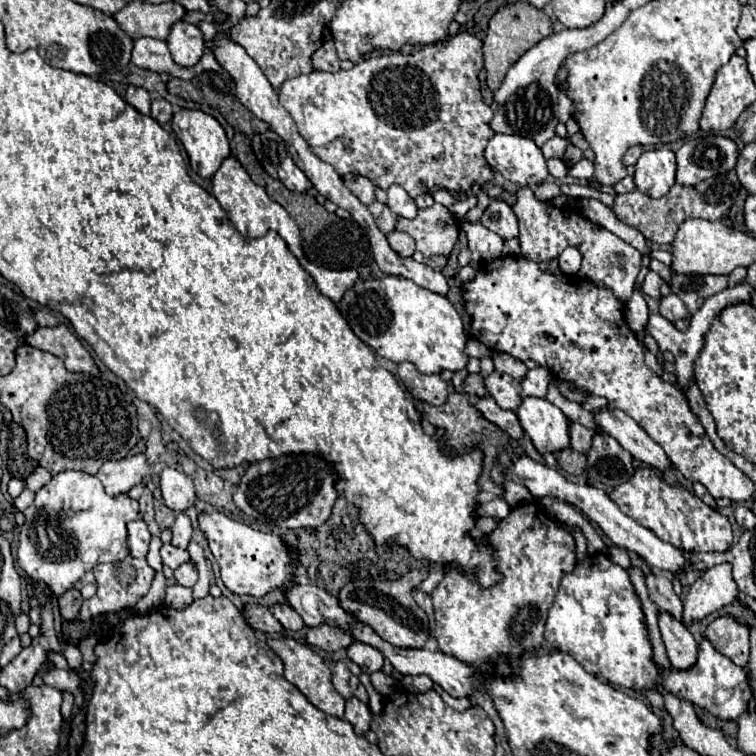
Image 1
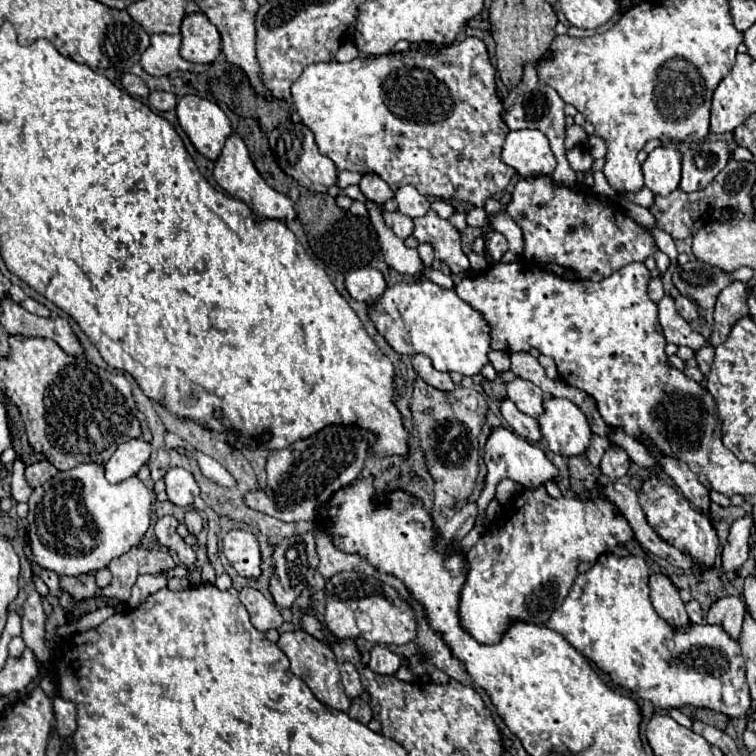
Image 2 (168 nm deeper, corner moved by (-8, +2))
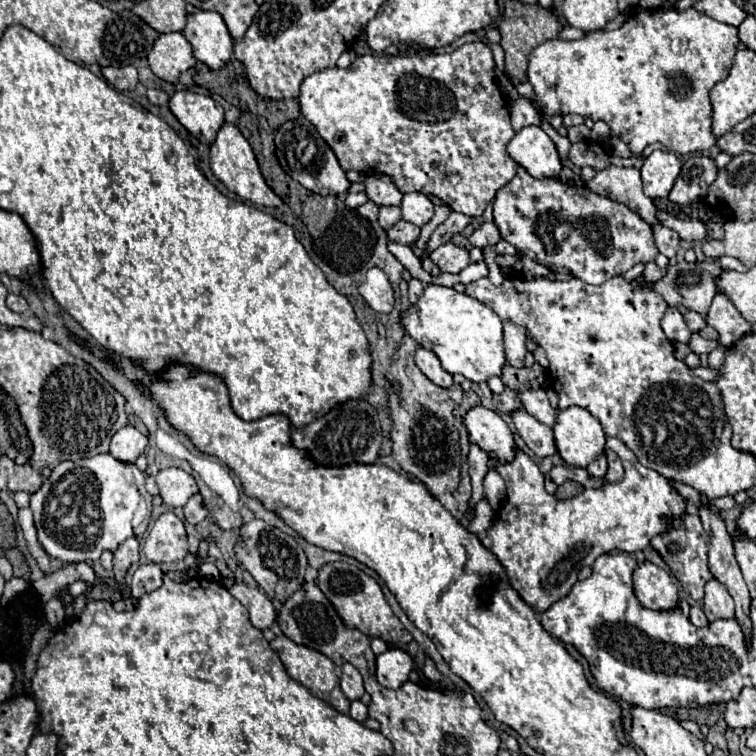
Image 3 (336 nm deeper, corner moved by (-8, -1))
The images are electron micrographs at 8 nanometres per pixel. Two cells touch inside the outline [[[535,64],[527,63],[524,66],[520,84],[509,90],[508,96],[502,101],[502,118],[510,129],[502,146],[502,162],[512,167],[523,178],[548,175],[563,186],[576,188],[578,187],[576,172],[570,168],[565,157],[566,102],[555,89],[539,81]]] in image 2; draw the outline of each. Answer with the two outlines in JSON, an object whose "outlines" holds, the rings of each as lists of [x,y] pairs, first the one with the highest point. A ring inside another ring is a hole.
{"outlines":[[[[527,63],[524,66],[520,84],[509,90],[508,96],[503,99],[502,118],[510,130],[538,129],[538,131],[542,131],[549,140],[552,153],[554,153],[557,161],[557,167],[554,168],[551,175],[552,180],[562,183],[563,186],[576,188],[578,187],[576,172],[570,168],[565,157],[567,150],[564,145],[566,102],[562,100],[555,89],[539,81],[535,64]]],[[[538,129],[510,130],[502,146],[501,158],[523,178],[551,176],[557,167],[549,140]]]]}

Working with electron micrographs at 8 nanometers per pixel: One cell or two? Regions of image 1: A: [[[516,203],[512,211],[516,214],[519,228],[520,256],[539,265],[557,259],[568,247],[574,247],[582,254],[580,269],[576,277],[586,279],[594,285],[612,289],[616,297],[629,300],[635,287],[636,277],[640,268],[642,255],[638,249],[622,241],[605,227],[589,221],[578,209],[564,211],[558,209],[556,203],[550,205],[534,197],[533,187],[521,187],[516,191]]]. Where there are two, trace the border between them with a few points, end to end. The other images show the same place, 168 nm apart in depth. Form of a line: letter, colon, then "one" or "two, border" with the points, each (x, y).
A: one

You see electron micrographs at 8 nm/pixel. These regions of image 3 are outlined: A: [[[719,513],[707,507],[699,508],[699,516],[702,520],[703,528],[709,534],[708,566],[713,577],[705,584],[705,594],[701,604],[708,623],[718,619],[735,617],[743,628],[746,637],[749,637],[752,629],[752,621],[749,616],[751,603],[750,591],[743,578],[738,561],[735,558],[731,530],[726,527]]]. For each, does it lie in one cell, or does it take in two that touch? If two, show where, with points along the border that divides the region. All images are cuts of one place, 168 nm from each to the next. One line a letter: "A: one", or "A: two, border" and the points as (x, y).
A: two, border (713, 578), (715, 577), (729, 593), (734, 603), (735, 616)

